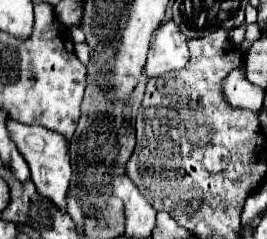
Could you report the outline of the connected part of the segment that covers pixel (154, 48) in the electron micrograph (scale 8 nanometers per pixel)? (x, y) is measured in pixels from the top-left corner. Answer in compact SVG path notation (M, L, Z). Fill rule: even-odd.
M166 20L152 38L146 62L146 76L150 80L158 74L180 70L186 66L188 58L190 54L186 36L180 32L174 20Z

